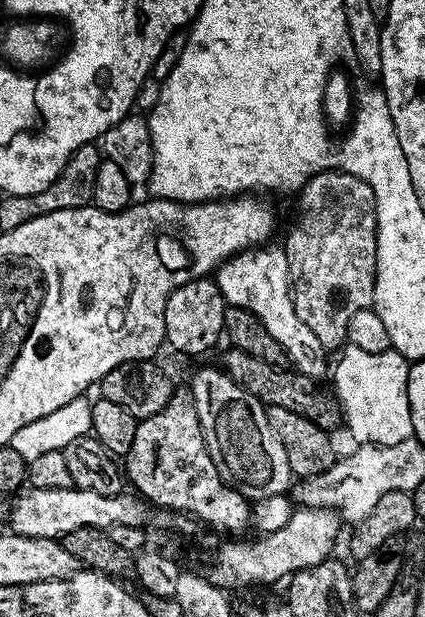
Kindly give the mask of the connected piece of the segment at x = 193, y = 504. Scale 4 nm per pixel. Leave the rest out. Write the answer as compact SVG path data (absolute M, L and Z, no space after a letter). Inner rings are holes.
M177 388L158 415L150 415L137 424L134 443L126 454L127 480L131 488L153 506L176 509L172 511L200 523L217 525L220 529L236 529L240 517L249 516L249 502L220 478L218 467L204 442L204 434L191 388ZM156 465L181 465L184 469L156 469Z

